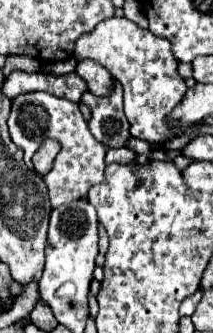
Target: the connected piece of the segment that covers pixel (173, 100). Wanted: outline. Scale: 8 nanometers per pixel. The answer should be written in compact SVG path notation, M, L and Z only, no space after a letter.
M111 17L107 21L101 21L97 25L97 29L93 29L91 33L79 37L79 41L75 43L75 57L77 59L95 59L97 63L105 65L105 69L109 69L109 73L121 83L123 95L125 95L125 117L131 123L133 137L143 139L147 143L159 143L159 141L171 137L173 129L167 125L167 113L171 113L171 109L183 99L187 85L177 75L177 63L175 63L175 57L171 57L169 41L155 37L153 33L149 33L149 29L141 29L125 17Z

